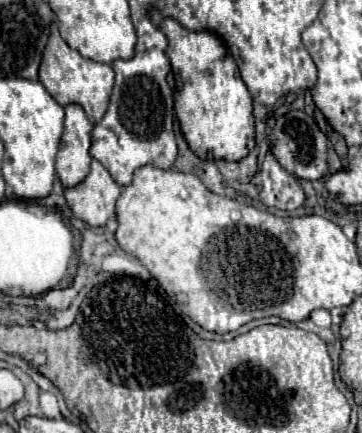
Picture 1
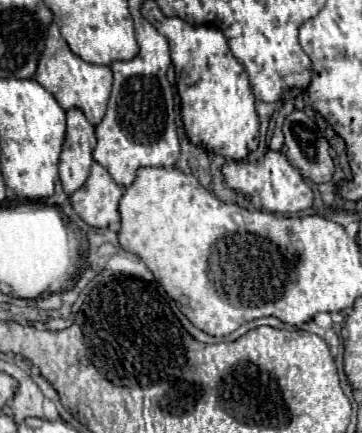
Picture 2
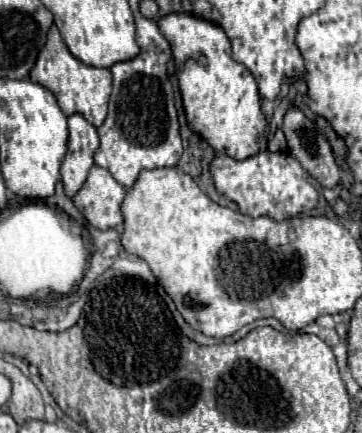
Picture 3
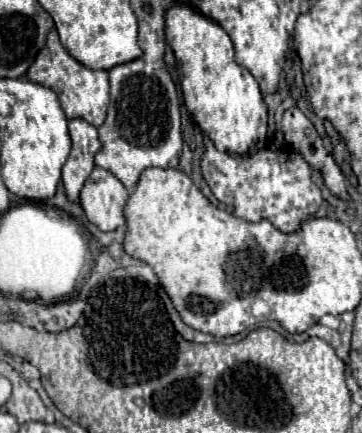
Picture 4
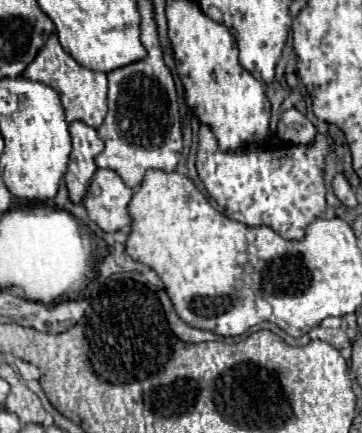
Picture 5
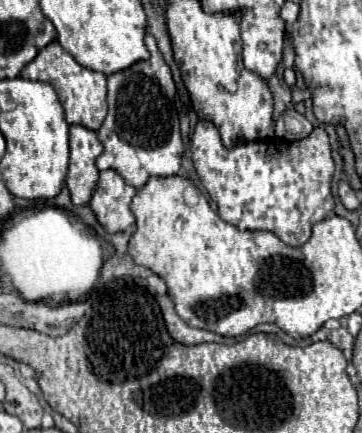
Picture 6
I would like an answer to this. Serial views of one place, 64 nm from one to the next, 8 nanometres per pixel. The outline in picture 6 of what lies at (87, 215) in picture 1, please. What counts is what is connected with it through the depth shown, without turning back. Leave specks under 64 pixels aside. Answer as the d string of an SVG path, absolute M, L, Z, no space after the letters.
M100 172L98 186L90 200L90 208L96 214L98 222L106 228L106 232L122 232L128 226L136 224L136 218L130 210L134 194L136 188L130 186L118 172Z

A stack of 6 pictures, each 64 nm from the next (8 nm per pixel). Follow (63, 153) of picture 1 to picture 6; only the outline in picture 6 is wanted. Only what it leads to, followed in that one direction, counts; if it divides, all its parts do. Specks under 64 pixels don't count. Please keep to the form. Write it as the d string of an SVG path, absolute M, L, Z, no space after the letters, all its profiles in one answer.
M78 124L70 126L70 168L66 186L72 194L74 204L90 204L92 192L100 178L96 158L102 154L102 150L104 148L96 132Z

